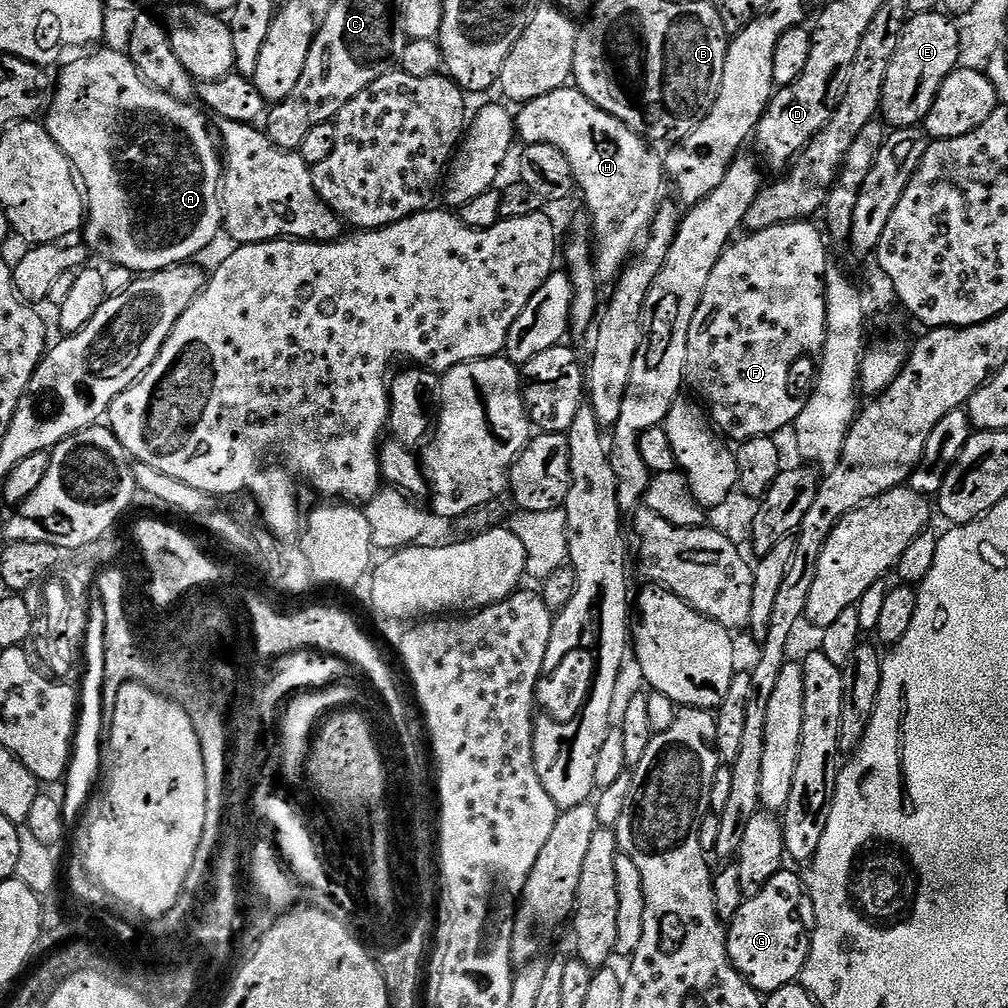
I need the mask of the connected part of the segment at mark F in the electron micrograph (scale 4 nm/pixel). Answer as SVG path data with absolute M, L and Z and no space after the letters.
M812 222L775 224L766 230L748 232L745 235L745 240L737 239L728 245L727 250L722 254L722 258L718 258L718 266L714 266L714 274L710 274L710 282L706 282L702 302L698 306L698 310L694 314L694 322L690 326L686 380L690 388L692 384L693 390L697 392L695 395L702 401L713 425L729 441L743 442L750 438L775 437L776 432L782 431L783 428L791 429L795 425L796 419L799 418L802 400L792 393L792 371L795 370L796 363L803 356L808 356L811 352L816 354L821 351L827 334L827 294L824 288L824 279L826 278L830 254L828 254L827 246L824 245L824 240L826 241L825 233L821 229L820 232L812 225Z

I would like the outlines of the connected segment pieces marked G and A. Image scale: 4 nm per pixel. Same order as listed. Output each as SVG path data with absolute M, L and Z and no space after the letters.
M788 871L774 874L774 878L770 878L756 895L747 897L736 917L727 925L728 953L732 964L761 994L771 994L782 990L782 986L797 983L804 975L810 953L810 932L804 929L804 920L800 917L800 899L803 896L805 899L806 884L798 873Z
M103 48L96 50L101 50L101 52L96 52L93 56L84 56L81 60L66 65L61 70L60 77L55 77L52 99L42 123L47 128L50 138L58 142L58 146L72 163L82 185L82 191L86 197L86 223L82 229L82 236L87 247L92 250L97 248L109 260L107 262L109 265L129 268L134 274L151 274L161 272L163 268L175 268L196 258L192 256L198 255L203 248L210 247L215 242L216 235L221 235L224 226L222 152L218 147L218 140L213 129L212 132L208 129L209 117L199 107L191 108L193 106L191 103L175 100L170 98L170 94L159 92L141 78L140 71L134 66L132 59L123 51L115 52L112 48Z

